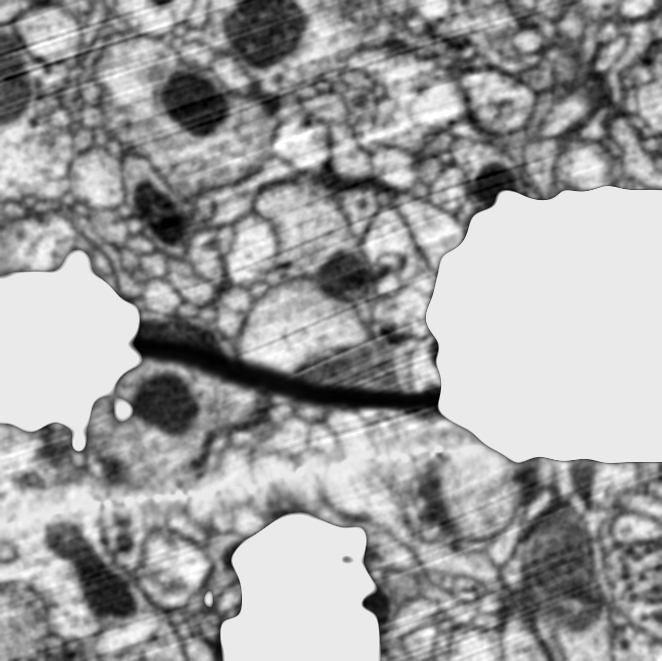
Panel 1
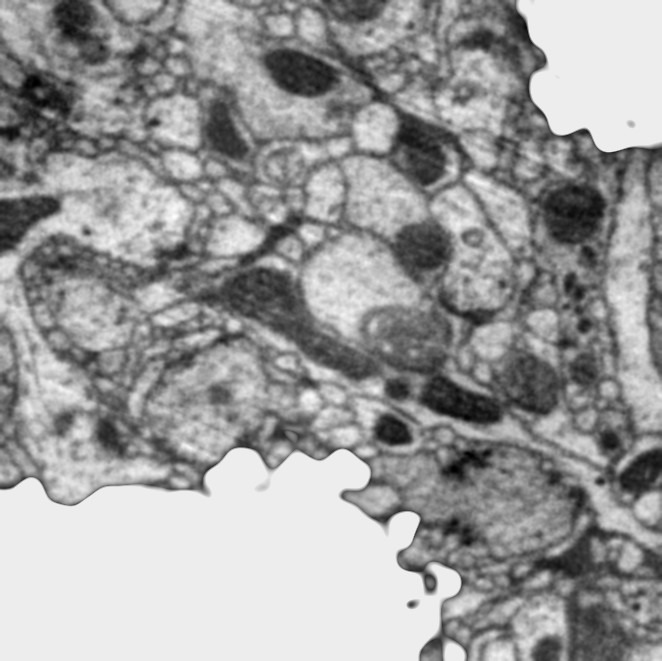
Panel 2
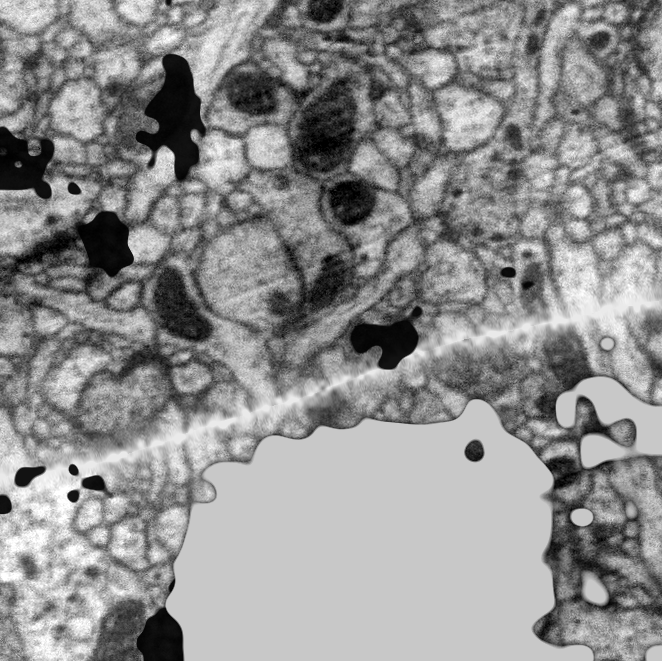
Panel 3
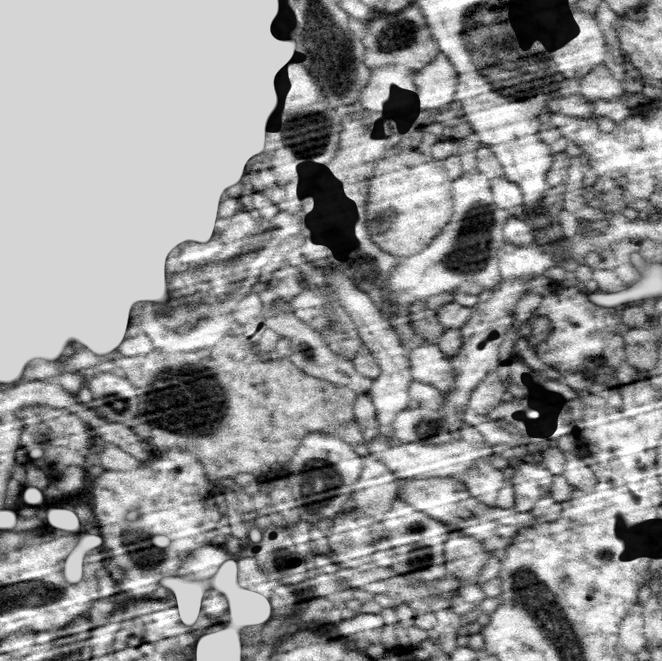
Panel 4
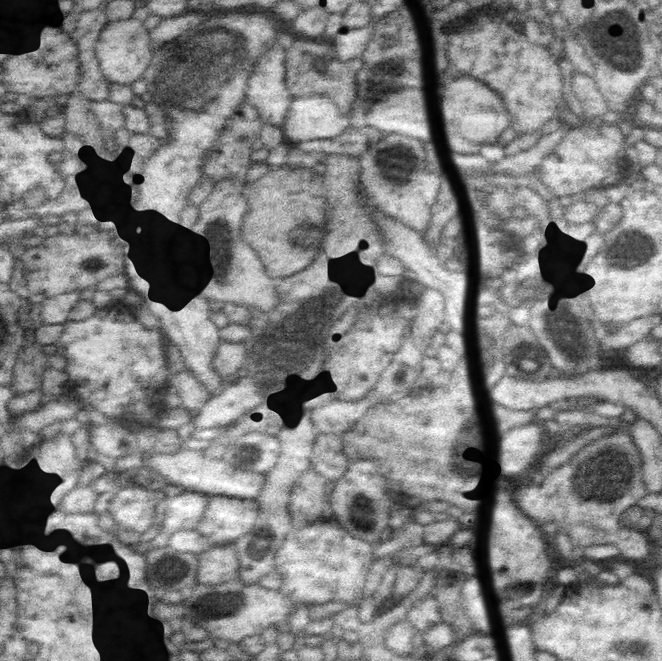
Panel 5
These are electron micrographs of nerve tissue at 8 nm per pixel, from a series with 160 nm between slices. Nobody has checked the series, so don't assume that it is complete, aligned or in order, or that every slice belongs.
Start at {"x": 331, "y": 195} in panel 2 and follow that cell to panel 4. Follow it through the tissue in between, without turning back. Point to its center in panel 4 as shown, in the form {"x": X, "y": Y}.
{"x": 435, "y": 83}

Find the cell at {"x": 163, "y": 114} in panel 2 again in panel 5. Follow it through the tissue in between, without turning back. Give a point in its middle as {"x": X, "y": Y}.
{"x": 123, "y": 48}

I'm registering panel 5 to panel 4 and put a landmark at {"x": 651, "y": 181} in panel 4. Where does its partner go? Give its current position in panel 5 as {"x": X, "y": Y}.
{"x": 43, "y": 196}

